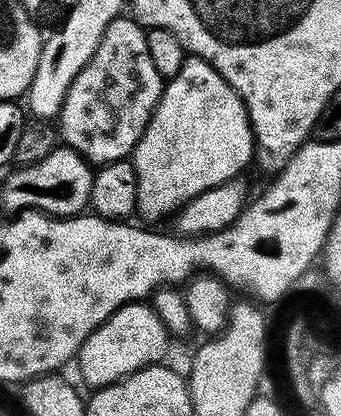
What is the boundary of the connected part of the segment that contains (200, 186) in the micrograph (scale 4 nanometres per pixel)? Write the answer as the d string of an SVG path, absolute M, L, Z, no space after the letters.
M194 59L184 60L181 71L177 71L177 75L170 78L162 86L159 100L155 103L155 109L151 112L151 116L146 118L143 133L139 137L139 142L135 145L133 152L133 164L137 171L137 203L135 204L138 216L143 216L147 221L159 221L162 217L170 218L179 212L179 209L185 203L196 199L201 199L209 191L213 191L213 187L217 187L217 183L221 183L225 179L229 179L229 175L233 175L233 171L237 171L242 165L248 164L252 160L251 157L255 153L255 148L261 142L261 134L255 117L251 113L250 107L247 105L245 98L229 84L216 69L210 69L205 63Z

